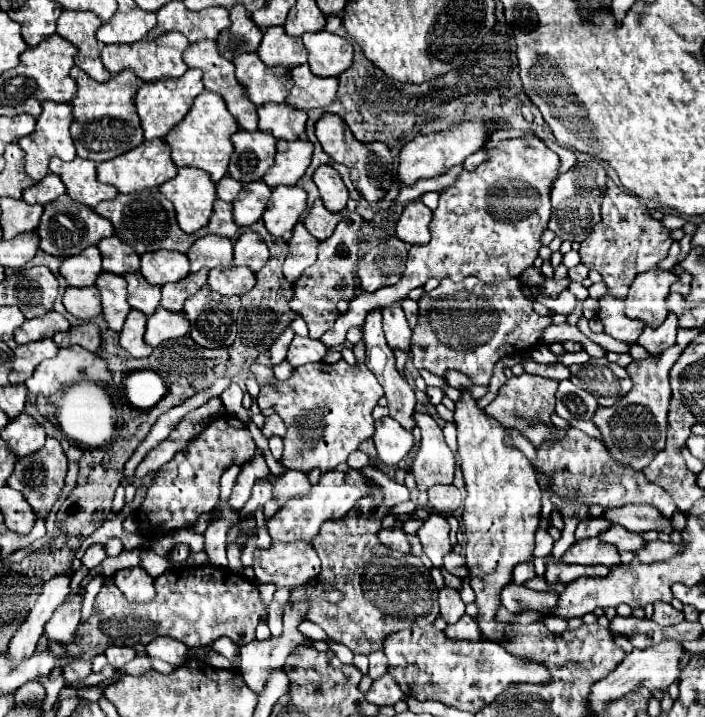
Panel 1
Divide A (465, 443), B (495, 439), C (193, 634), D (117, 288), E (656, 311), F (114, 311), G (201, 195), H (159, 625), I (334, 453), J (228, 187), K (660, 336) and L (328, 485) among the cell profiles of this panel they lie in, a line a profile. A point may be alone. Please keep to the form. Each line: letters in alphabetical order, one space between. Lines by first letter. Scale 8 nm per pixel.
A B
C H
D F
E
G
I
J
K
L

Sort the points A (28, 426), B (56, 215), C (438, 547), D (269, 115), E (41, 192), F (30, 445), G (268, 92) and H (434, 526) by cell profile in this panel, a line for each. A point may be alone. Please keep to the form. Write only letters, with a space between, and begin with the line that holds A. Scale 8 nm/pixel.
A F
B
C H
D
E
G

